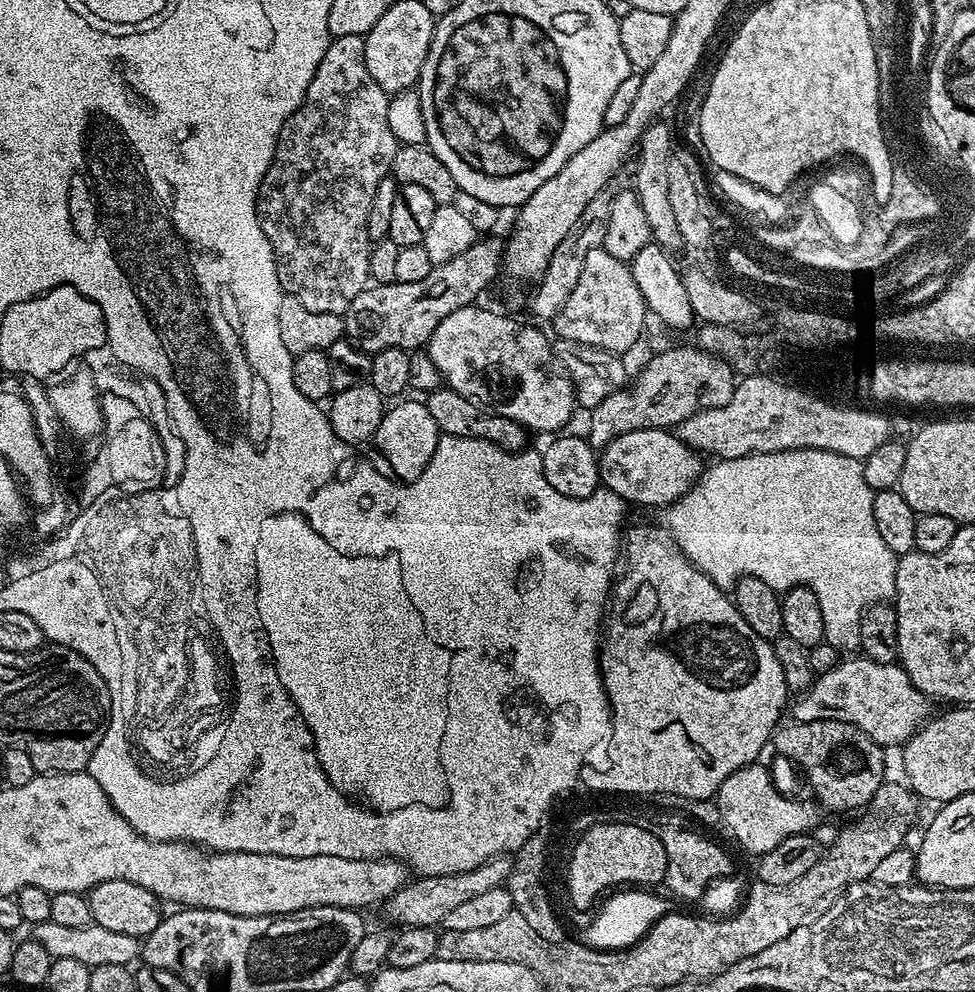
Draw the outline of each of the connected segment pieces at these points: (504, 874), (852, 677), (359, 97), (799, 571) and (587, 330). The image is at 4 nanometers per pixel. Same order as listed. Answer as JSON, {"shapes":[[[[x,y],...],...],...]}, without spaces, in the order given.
{"shapes":[[[[496,854],[485,864],[479,864],[477,868],[465,872],[413,879],[399,892],[393,894],[390,907],[394,915],[400,916],[401,925],[435,929],[443,925],[446,914],[450,914],[450,910],[454,910],[457,906],[462,906],[462,902],[470,902],[470,898],[478,898],[478,894],[486,894],[486,890],[501,887],[512,871],[513,861],[508,856],[504,857],[504,854]]],[[[844,658],[838,664],[825,667],[825,672],[821,676],[819,673],[810,687],[791,701],[791,719],[795,722],[850,722],[850,726],[858,726],[862,734],[874,738],[874,742],[885,749],[891,750],[895,744],[896,747],[903,746],[923,724],[928,723],[929,697],[913,686],[899,663],[879,664],[867,658],[859,659]]],[[[346,34],[337,36],[331,41],[322,54],[322,62],[318,62],[318,70],[310,82],[310,86],[304,95],[304,101],[290,114],[290,118],[282,126],[280,137],[274,150],[272,165],[266,170],[266,174],[260,183],[258,198],[256,199],[256,213],[258,222],[262,226],[262,234],[272,247],[272,253],[276,259],[276,273],[280,283],[281,293],[293,296],[302,302],[306,310],[312,310],[314,314],[334,314],[343,317],[345,310],[350,306],[350,302],[357,298],[369,283],[368,258],[370,251],[370,237],[368,234],[368,215],[370,214],[370,202],[374,202],[374,190],[378,188],[378,182],[382,182],[392,171],[394,154],[398,147],[398,141],[390,130],[390,122],[386,118],[388,109],[389,93],[384,92],[374,78],[370,78],[370,70],[366,70],[366,46],[364,37],[358,34]]],[[[795,448],[794,450],[782,450],[781,452],[759,452],[733,460],[717,459],[712,462],[709,468],[707,465],[701,471],[699,478],[691,489],[686,494],[682,494],[680,499],[674,501],[667,509],[668,528],[672,531],[670,540],[684,553],[685,558],[690,563],[694,564],[698,570],[706,573],[722,589],[731,589],[736,581],[744,576],[762,578],[762,582],[766,582],[766,586],[770,586],[774,591],[781,594],[787,592],[790,588],[801,586],[809,588],[818,598],[818,606],[822,606],[824,640],[833,648],[841,650],[853,648],[853,650],[856,650],[860,646],[858,626],[864,611],[872,604],[891,601],[896,595],[896,561],[898,557],[892,553],[890,546],[886,546],[886,542],[882,542],[882,537],[878,535],[878,526],[874,526],[873,495],[872,488],[866,486],[863,463],[849,456],[834,454],[830,450]]],[[[601,246],[586,254],[582,274],[578,274],[578,284],[556,309],[555,335],[561,340],[625,354],[635,346],[636,339],[640,336],[640,327],[644,324],[644,316],[646,317],[646,309],[642,290],[638,290],[638,282],[634,282],[631,267],[625,261],[614,258],[614,254]]]]}

